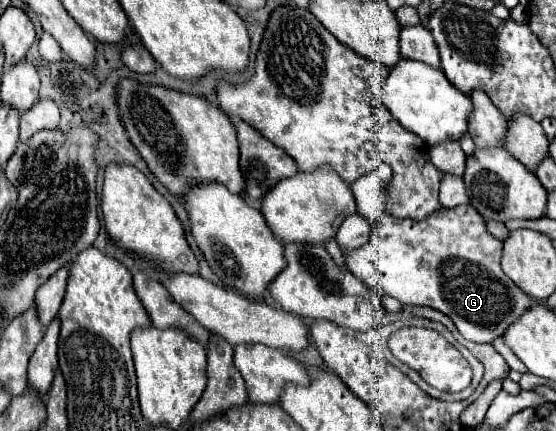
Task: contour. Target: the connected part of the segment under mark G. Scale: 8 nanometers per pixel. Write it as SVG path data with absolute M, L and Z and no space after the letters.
M462 204L444 212L436 212L426 220L380 216L370 232L368 242L352 252L346 252L348 270L358 276L370 290L384 292L396 298L404 306L430 306L456 324L458 332L472 342L492 344L504 336L506 328L514 324L534 304L532 296L526 296L500 268L502 242L486 230L486 220L474 210L472 204Z

